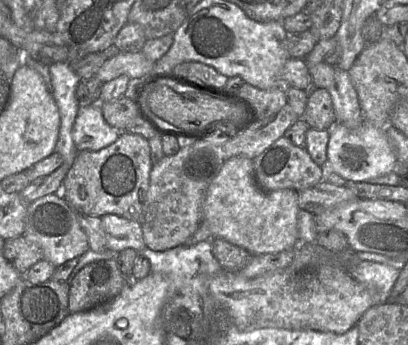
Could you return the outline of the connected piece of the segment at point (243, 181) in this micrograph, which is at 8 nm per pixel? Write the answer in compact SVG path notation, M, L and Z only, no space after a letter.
M235 156L224 162L218 174L211 181L202 208L202 222L207 224L213 238L224 239L255 256L295 249L299 244L299 212L297 191L261 188L255 178L253 160L244 156Z

